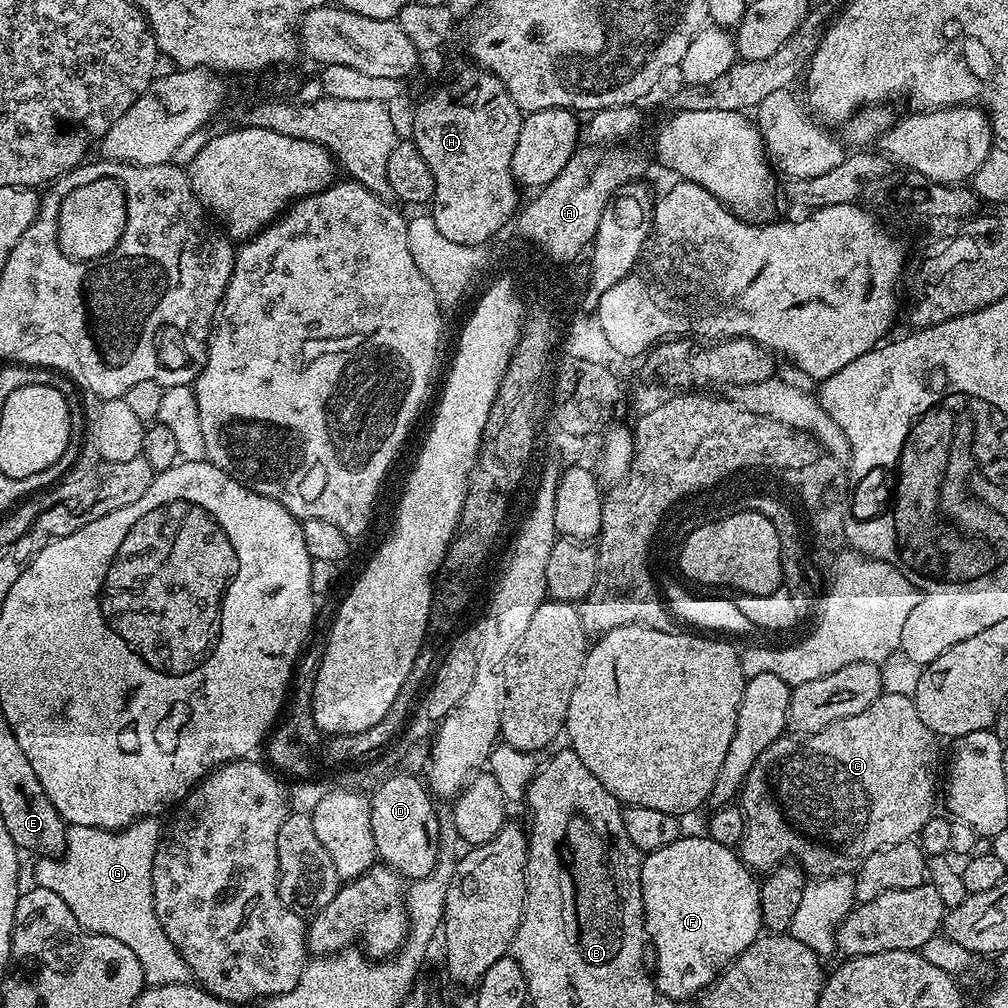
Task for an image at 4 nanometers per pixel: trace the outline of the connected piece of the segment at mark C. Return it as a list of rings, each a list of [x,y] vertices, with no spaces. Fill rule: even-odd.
[[[884,692],[874,703],[866,706],[866,710],[850,714],[850,718],[838,718],[838,722],[830,722],[830,726],[826,726],[826,730],[818,730],[818,734],[799,738],[792,734],[781,736],[770,746],[766,746],[762,754],[758,754],[758,762],[750,766],[750,774],[746,774],[743,784],[740,785],[738,807],[744,813],[744,836],[738,845],[740,859],[753,873],[768,874],[789,858],[795,858],[809,877],[823,878],[839,876],[841,873],[855,873],[860,863],[870,858],[870,854],[919,837],[922,826],[926,826],[926,822],[934,814],[932,803],[936,800],[936,771],[940,768],[940,744],[941,741],[928,729],[926,722],[918,718],[915,699],[890,692]]]

